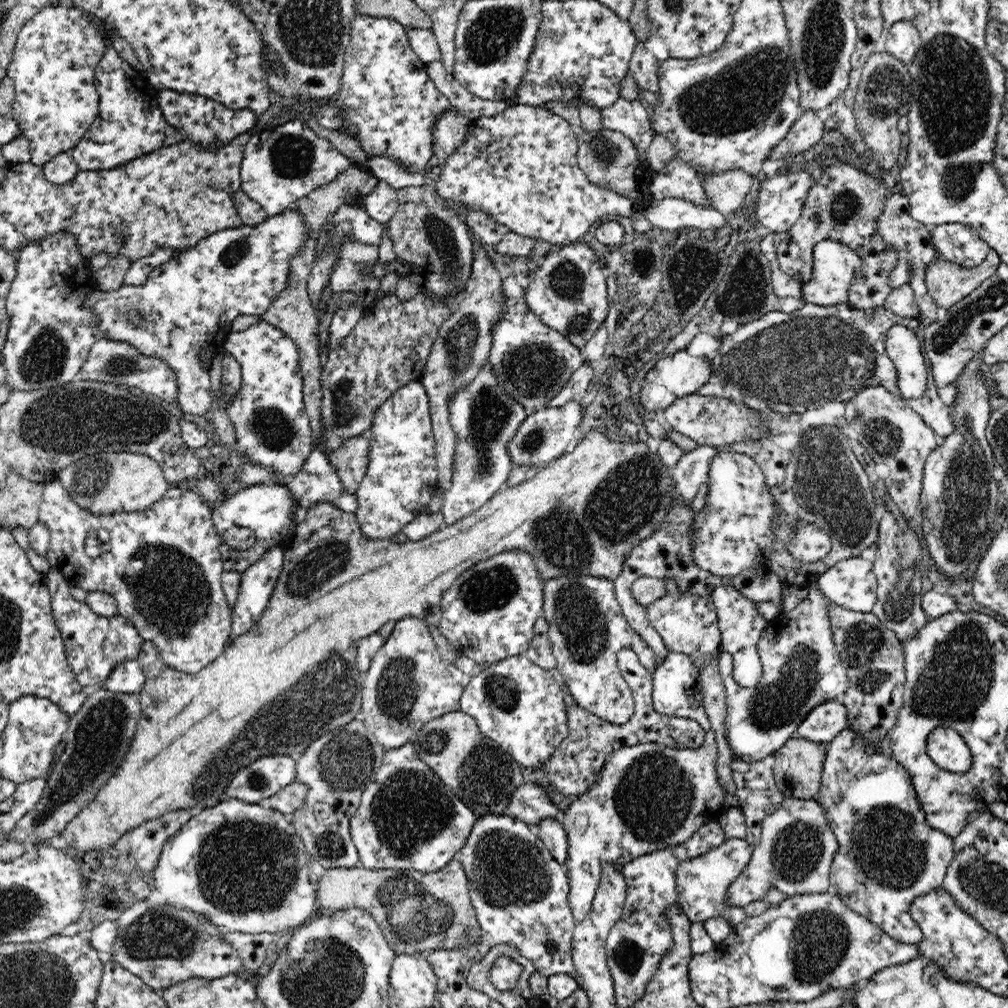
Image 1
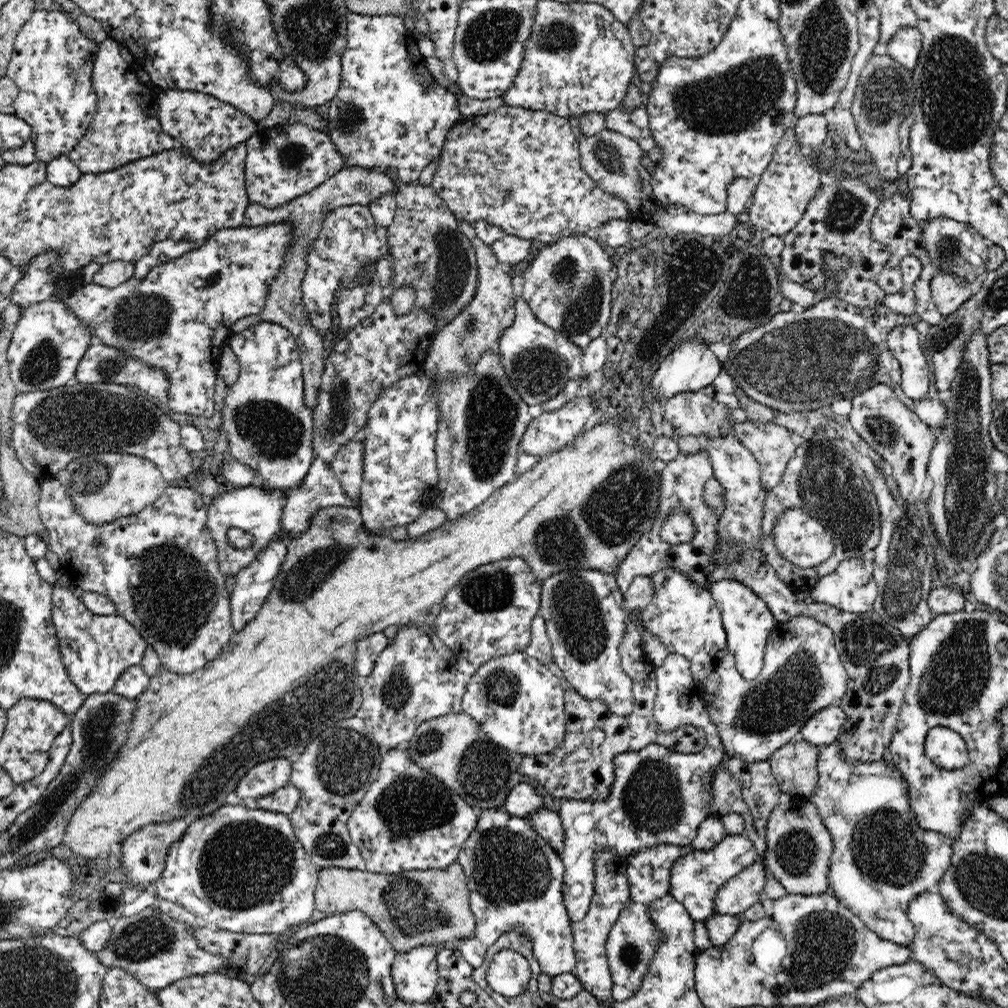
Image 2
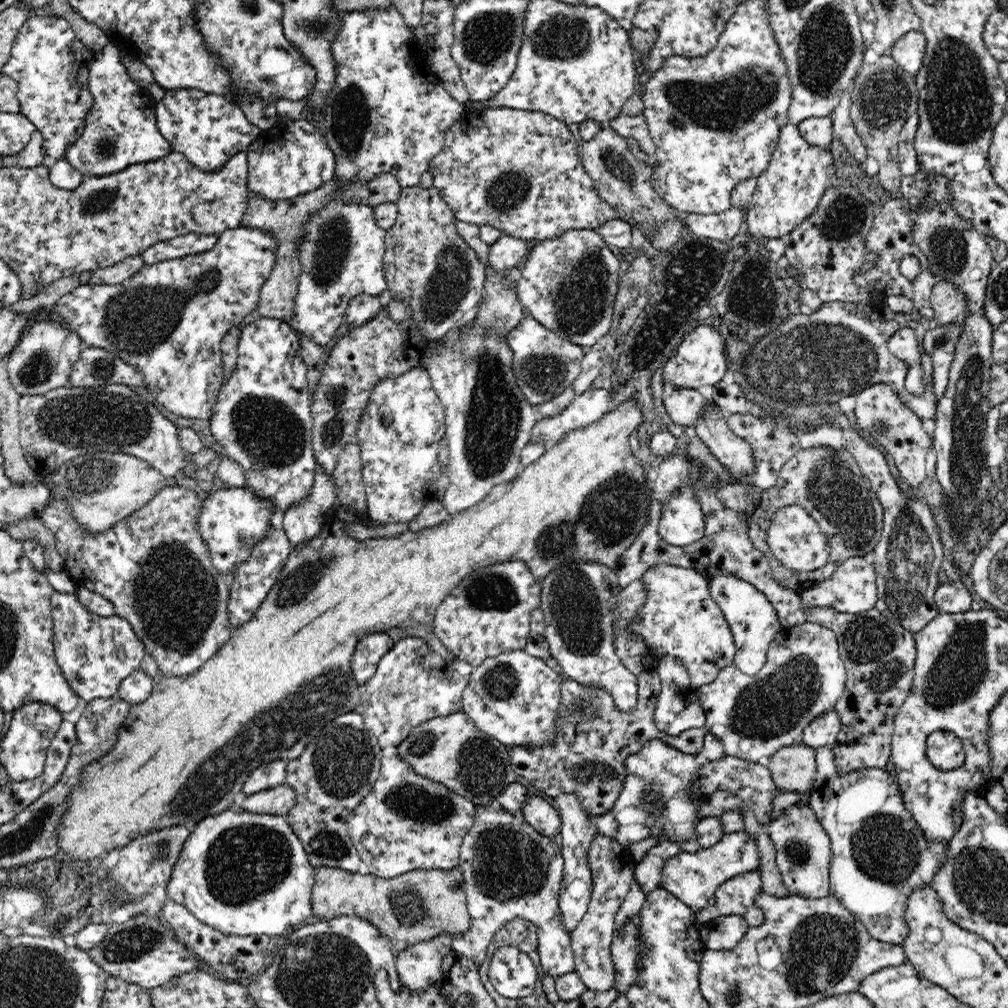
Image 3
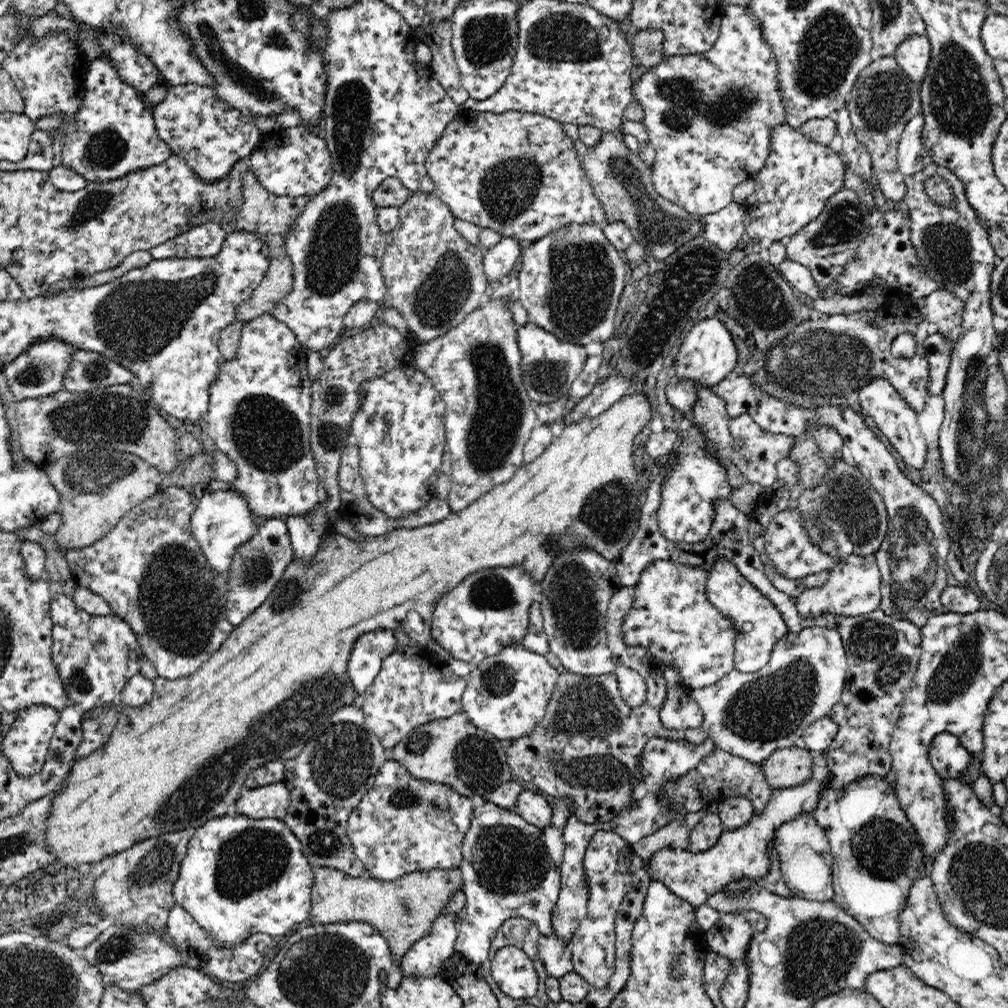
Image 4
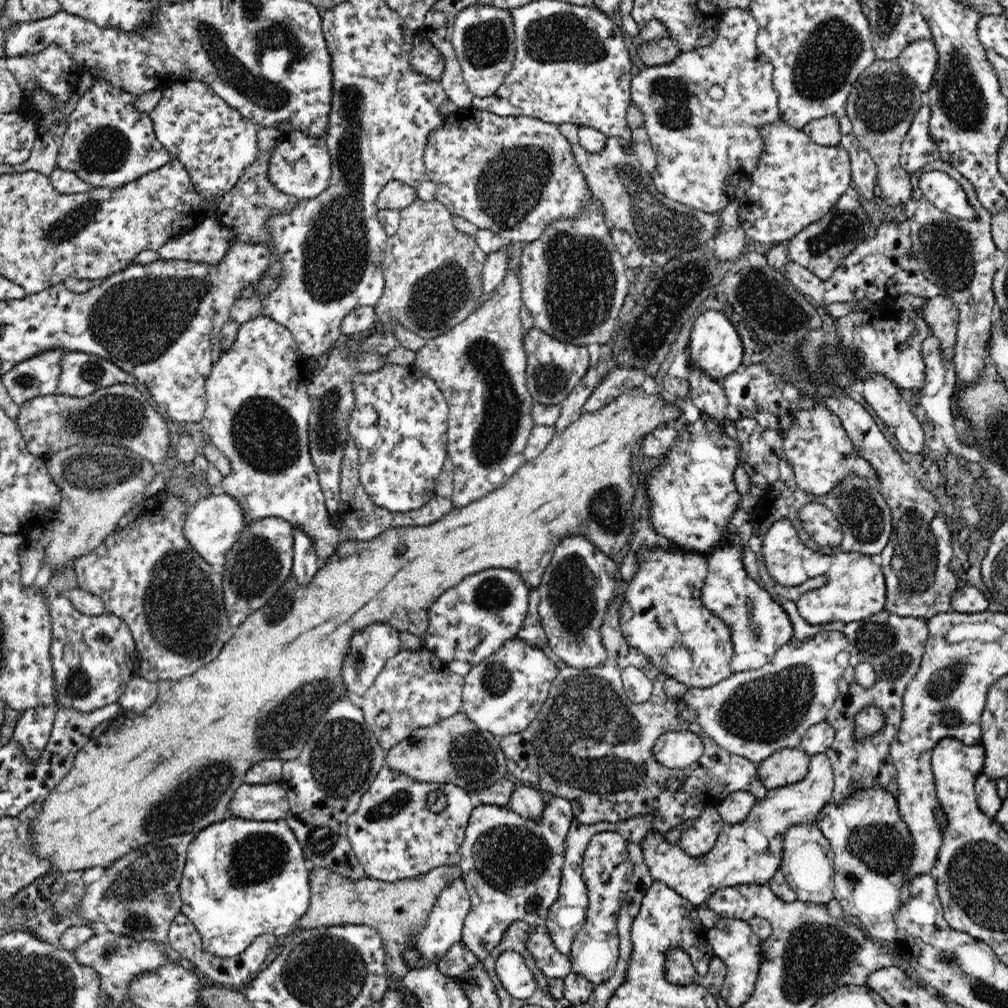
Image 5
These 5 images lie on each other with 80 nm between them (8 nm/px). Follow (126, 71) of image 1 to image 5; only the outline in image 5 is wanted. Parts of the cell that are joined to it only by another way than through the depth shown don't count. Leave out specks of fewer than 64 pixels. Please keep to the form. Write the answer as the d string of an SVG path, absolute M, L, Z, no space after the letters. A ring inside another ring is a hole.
M91 68L87 69L87 72L92 77L92 86L76 102L74 111L67 118L66 132L58 138L58 168L74 172L90 187L118 188L124 182L128 184L128 182L164 166L172 156L169 150L157 139L149 113L140 112L136 108L138 94L126 92L123 88L106 82Z

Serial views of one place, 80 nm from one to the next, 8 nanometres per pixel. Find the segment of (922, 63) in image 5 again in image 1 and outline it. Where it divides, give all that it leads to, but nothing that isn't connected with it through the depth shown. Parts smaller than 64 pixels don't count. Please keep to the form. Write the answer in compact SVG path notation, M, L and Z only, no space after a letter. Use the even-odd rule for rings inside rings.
M898 20L888 30L885 50L894 58L901 60L906 65L912 62L915 54L920 50L921 37L914 27L913 21Z

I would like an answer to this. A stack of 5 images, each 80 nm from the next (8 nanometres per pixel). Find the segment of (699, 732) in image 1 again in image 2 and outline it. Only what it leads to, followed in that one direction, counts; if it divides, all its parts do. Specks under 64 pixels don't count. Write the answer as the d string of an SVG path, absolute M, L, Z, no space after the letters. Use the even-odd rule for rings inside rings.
M637 576L623 596L623 611L627 614L625 621L627 629L625 637L619 646L621 667L624 673L632 679L634 710L628 718L618 717L606 712L606 705L600 701L586 701L574 689L565 692L566 734L564 742L548 754L537 757L522 757L520 774L528 779L538 780L544 784L555 798L586 800L586 798L602 798L608 796L608 790L614 782L614 765L612 760L616 754L630 750L640 750L650 743L660 743L660 746L675 750L679 753L696 753L705 745L705 730L693 724L686 724L674 730L661 730L653 715L656 696L656 667L650 663L643 652L640 631L630 623L630 610L641 610L650 604L655 593L651 577Z

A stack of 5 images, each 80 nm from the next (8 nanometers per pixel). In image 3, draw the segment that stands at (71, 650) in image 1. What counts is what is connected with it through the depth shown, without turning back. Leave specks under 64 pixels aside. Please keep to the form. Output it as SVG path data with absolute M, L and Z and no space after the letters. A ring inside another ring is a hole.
M55 591L51 598L51 615L55 657L73 691L86 702L117 697L122 680L141 668L146 654L144 643L132 625L116 614L105 617L91 613L72 592Z

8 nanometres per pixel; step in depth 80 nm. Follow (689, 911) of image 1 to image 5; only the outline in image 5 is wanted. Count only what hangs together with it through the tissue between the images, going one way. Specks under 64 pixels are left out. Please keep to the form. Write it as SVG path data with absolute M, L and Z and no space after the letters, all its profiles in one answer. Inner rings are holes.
M826 753L811 755L809 769L804 780L793 785L782 788L768 789L766 796L752 807L751 813L741 823L725 823L718 835L714 848L707 854L700 857L689 856L677 845L672 845L662 839L660 832L650 831L642 840L641 847L644 854L644 861L650 870L654 881L662 882L672 888L682 898L692 904L699 905L706 903L714 892L730 886L760 884L766 885L769 878L774 877L780 867L783 852L782 840L788 826L800 824L800 822L815 822L820 808L824 802L833 798L834 773Z

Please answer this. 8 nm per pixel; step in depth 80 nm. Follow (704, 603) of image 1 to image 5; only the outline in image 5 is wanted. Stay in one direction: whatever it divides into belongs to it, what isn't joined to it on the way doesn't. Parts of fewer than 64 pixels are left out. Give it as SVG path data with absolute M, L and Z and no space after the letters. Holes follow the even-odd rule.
M666 543L660 549L643 552L641 558L642 564L625 591L625 600L632 615L626 618L626 615L621 614L620 618L621 630L628 645L650 658L654 666L668 678L675 678L692 689L708 688L728 678L733 673L730 666L733 658L731 630L721 618L703 605L701 599L708 572L707 557L698 552L679 552L675 545Z

